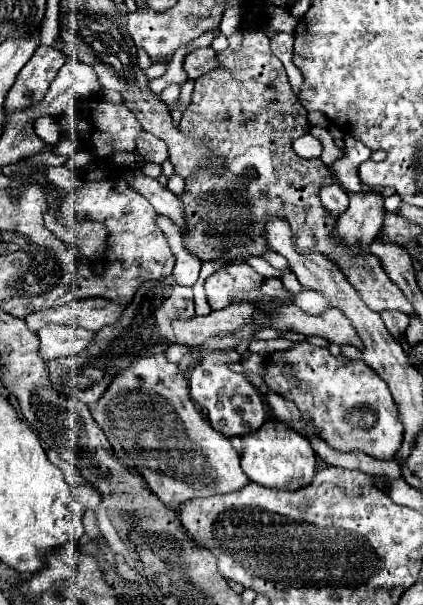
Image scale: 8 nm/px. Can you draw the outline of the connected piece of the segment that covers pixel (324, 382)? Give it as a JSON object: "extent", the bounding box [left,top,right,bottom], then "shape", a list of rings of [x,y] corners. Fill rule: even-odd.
{"extent":[263,342,403,460],"shape":[[[301,342],[289,350],[269,354],[265,358],[263,378],[275,394],[291,400],[299,408],[303,422],[317,430],[317,436],[333,450],[361,450],[373,458],[391,460],[403,442],[403,424],[399,422],[391,392],[365,362],[333,356],[327,348]],[[285,364],[293,366],[295,380],[283,376]]]}

